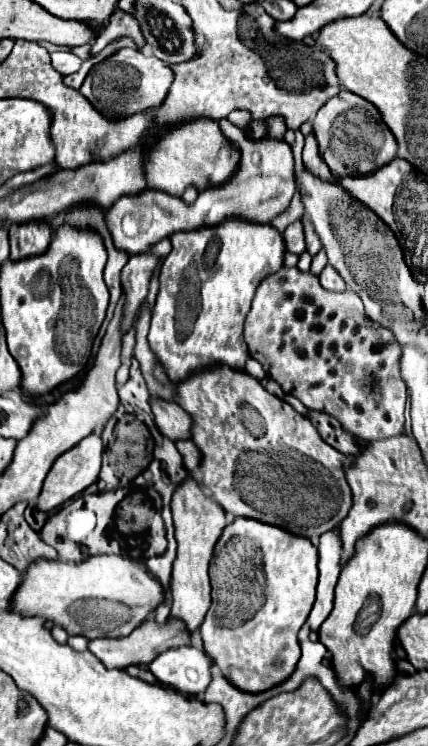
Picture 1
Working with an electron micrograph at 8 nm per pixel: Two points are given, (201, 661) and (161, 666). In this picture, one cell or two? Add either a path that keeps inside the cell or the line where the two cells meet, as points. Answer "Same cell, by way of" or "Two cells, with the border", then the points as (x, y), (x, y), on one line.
Same cell, by way of (181, 660)

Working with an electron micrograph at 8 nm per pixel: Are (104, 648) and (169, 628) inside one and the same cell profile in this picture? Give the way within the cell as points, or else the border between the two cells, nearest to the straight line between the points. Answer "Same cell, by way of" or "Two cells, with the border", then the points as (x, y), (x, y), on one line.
Same cell, by way of (136, 644)

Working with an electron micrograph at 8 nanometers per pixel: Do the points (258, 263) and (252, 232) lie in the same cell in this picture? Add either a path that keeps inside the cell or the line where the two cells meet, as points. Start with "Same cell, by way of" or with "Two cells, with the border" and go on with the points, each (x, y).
Same cell, by way of (249, 242)

